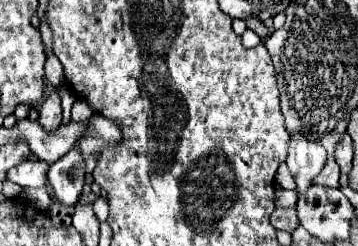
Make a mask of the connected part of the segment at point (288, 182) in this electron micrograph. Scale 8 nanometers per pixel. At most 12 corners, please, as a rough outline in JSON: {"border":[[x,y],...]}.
{"border":[[286,164],[279,166],[275,183],[288,190],[296,188]]}

